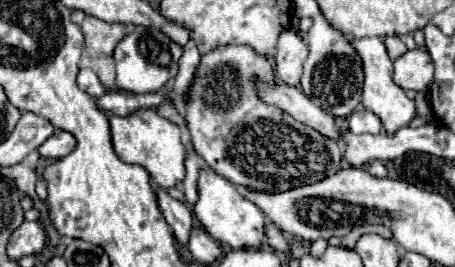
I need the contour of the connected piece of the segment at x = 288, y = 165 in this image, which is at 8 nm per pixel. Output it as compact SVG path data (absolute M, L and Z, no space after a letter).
M223 46L201 56L201 66L191 86L187 100L187 114L185 114L189 126L187 130L191 134L191 144L195 152L229 182L245 188L259 188L265 192L279 192L299 184L311 184L323 180L323 176L335 174L341 168L341 158L343 158L341 144L337 140L331 140L315 132L313 128L307 128L305 124L297 122L293 116L285 114L283 110L261 102L251 82L253 76L259 76L261 80L267 82L275 80L273 66L269 64L269 60L253 52L253 48Z

